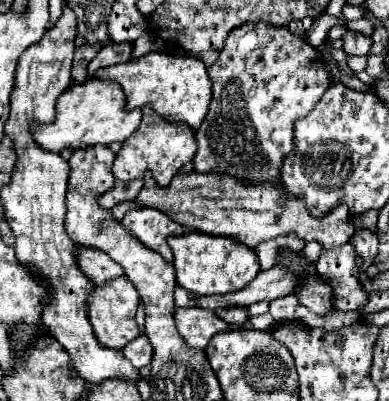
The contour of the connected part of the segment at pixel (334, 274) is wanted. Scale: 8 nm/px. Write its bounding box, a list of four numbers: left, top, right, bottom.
[316,244,368,310]

